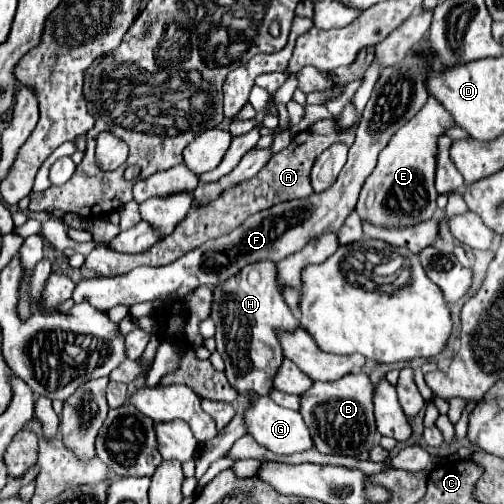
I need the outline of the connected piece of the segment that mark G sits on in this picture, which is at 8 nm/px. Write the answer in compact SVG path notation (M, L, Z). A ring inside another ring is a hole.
M252 395L252 407L248 409L246 415L248 421L248 433L266 449L280 453L280 455L292 455L292 453L300 453L300 451L308 451L314 447L314 441L310 437L310 431L302 419L302 415L298 411L292 409L284 409L280 405L276 405L270 397L258 397Z

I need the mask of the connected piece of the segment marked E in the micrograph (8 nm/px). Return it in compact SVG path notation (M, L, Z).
M428 95L426 105L382 149L376 169L366 179L358 199L358 215L362 221L374 221L376 225L416 225L416 221L432 219L438 209L438 193L434 189L438 137L450 127L454 127L452 115L434 95Z

